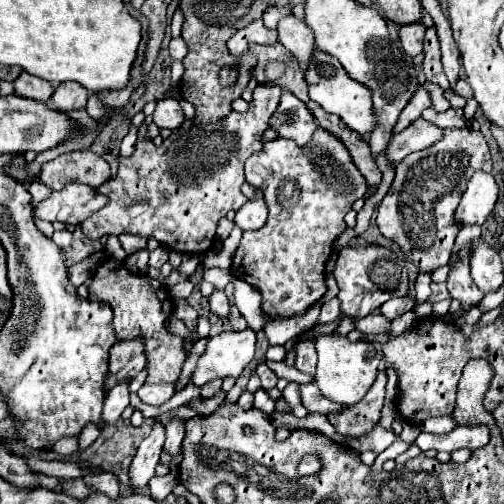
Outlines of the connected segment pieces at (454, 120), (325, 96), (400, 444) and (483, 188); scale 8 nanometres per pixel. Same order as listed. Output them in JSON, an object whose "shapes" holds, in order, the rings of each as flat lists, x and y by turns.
{"shapes":[[[429,108,429,110,423,112,423,118,433,120,441,128,463,128,463,126,467,126,467,120,465,120,461,108,451,108,451,110,443,112,443,114,437,114,433,108]],[[315,50,307,68,305,68,305,82,309,88,311,100,315,100,325,112,341,116,341,120,345,124,349,124,349,128,353,128,363,138,367,138,365,134,369,134,373,130,373,124,375,124,371,94,363,84,357,84,353,78,349,78,349,74,345,72,345,68,341,66,341,62,337,58,329,56,323,50]],[[397,438,385,452,381,452,379,456,377,456,377,460,375,460,375,464,371,466,373,470,379,470,381,466,383,466,383,462,385,460,395,460,395,456,399,456,399,454,403,454,407,448,409,448,411,444,409,442,405,442,405,440,401,440,401,438]],[[475,172,469,178,467,190,457,208,457,220,461,222,461,226,483,224,491,214,497,198,499,198,499,188,493,174]]]}

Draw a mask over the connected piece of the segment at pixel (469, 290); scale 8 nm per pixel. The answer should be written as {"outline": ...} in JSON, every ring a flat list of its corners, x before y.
{"outline":[[467,242,457,254,455,252,451,254,447,276,447,288,451,292,451,298,457,298,463,306,477,304,483,298,483,292,471,278,469,258,471,258,471,242]]}

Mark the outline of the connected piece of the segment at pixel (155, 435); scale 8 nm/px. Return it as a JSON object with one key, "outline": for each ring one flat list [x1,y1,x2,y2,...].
{"outline":[[153,420,151,434,139,444,139,450,129,468,133,488,145,488,149,484,151,476,155,474,155,466,159,464,163,442,165,442,165,426,161,424,161,420]]}

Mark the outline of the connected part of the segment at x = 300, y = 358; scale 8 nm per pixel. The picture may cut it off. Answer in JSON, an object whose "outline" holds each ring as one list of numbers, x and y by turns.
{"outline":[[301,340,295,346,295,368,315,376,317,366,317,352,313,340]]}

